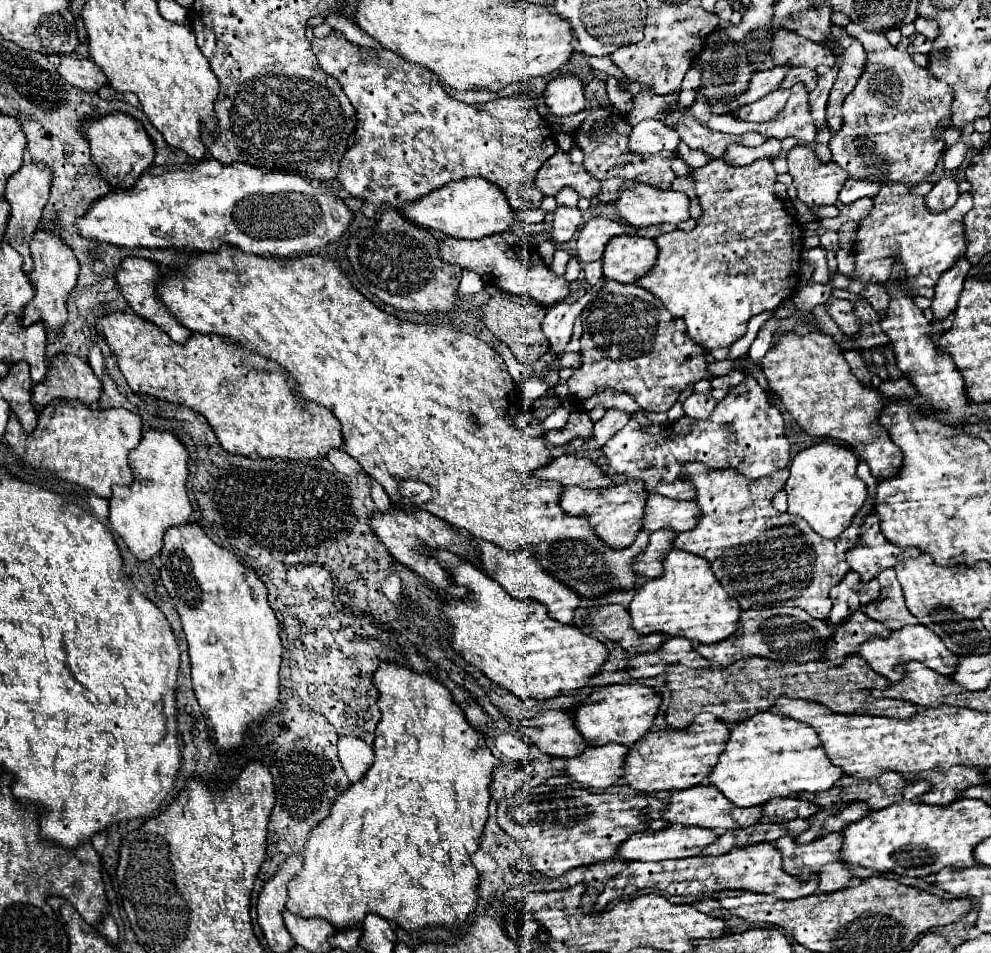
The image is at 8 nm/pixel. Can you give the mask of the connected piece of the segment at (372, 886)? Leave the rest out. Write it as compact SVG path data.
M381 664L375 672L375 686L379 690L379 708L381 708L381 722L375 730L375 760L371 768L367 770L365 778L357 784L351 784L341 798L333 804L333 810L325 822L321 822L317 828L311 830L309 840L305 844L303 854L303 870L293 878L289 884L289 902L287 910L301 916L301 918L321 918L333 924L337 930L347 930L361 926L367 914L377 914L389 922L399 924L407 932L417 932L427 926L431 928L453 928L461 926L467 916L477 908L479 900L479 872L471 862L471 854L479 848L479 838L483 834L483 826L487 822L487 806L489 806L489 784L493 766L499 764L499 760L491 754L491 750L485 746L485 738L475 732L469 722L463 716L463 710L453 704L451 694L445 686L441 686L433 676L429 674L417 674L407 668L401 668L397 664Z

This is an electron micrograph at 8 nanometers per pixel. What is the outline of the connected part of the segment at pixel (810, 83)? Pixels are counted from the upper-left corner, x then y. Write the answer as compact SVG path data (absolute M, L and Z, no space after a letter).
M791 66L791 70L785 76L785 82L781 84L781 88L791 88L797 82L803 82L807 86L807 90L811 92L817 84L817 72L807 68L807 66Z

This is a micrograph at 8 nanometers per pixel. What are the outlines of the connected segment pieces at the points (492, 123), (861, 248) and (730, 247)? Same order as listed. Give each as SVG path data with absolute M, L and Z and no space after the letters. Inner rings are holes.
M333 30L325 38L313 40L313 52L325 74L333 76L357 112L353 146L345 152L337 180L351 196L361 196L373 204L391 204L401 208L405 202L417 200L435 188L455 180L481 176L503 190L511 208L537 208L543 194L533 186L533 178L541 162L557 152L555 136L547 120L537 112L537 102L547 86L547 78L527 80L527 90L513 98L499 98L485 104L465 104L443 90L441 80L425 66L405 62L401 56L385 48L363 48L349 42L341 32Z
M905 184L883 186L873 198L873 212L859 222L857 242L853 246L855 270L849 280L877 282L889 286L893 266L903 266L905 278L897 282L907 294L933 298L933 286L953 260L965 254L963 216L971 210L973 200L969 192L961 192L955 206L943 212L931 212L925 198L911 194Z
M711 160L709 164L693 170L695 188L701 216L691 232L673 230L659 234L655 238L659 256L655 266L637 278L639 288L655 294L663 306L675 316L683 318L687 326L687 336L705 350L731 346L747 330L751 316L765 310L777 310L777 306L789 298L799 280L801 266L801 226L793 216L789 216L775 196L775 170L771 160L755 160L749 166L729 166L723 160Z

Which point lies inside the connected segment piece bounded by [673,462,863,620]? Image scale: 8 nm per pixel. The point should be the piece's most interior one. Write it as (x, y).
(764, 559)

